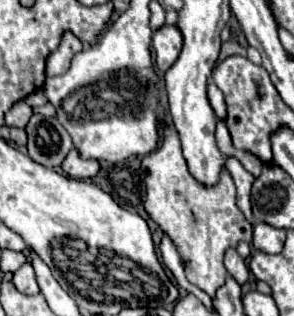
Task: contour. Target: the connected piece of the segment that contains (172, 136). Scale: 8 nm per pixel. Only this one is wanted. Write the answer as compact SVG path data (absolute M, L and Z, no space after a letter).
M170 126L164 128L158 150L142 160L142 174L146 182L146 212L174 240L188 280L208 296L214 296L216 288L220 288L228 276L222 262L224 252L228 248L236 248L240 240L252 240L252 224L242 216L234 202L236 192L230 174L222 170L220 182L210 188L198 184L186 168L178 134Z

